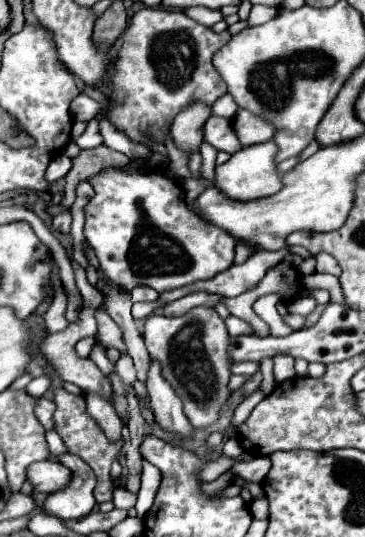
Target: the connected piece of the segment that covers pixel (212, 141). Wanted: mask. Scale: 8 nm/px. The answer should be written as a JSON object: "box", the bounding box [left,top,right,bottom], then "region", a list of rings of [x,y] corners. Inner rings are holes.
{"box":[204,116,242,154],"region":[[[210,116],[210,120],[206,120],[204,124],[204,142],[228,154],[234,154],[242,148],[240,142],[236,140],[236,134],[232,132],[232,122],[228,118],[216,118],[216,116]]]}

